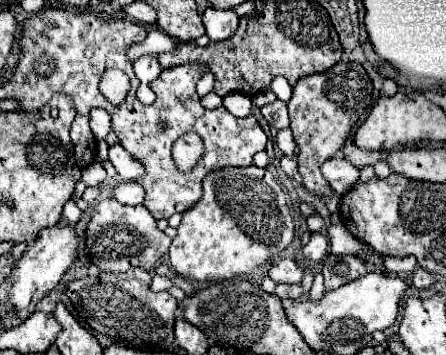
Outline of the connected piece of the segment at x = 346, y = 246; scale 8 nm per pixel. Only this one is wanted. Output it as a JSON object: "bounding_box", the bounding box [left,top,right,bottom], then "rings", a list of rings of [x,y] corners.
{"bounding_box":[327,224,371,256],"rings":[[[335,224],[327,228],[327,238],[329,238],[329,246],[333,254],[355,254],[361,256],[361,252],[369,252],[371,248],[363,242],[359,242],[357,238],[353,238],[353,234],[349,230],[345,230],[343,224]]]}

